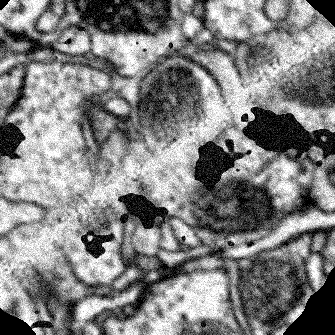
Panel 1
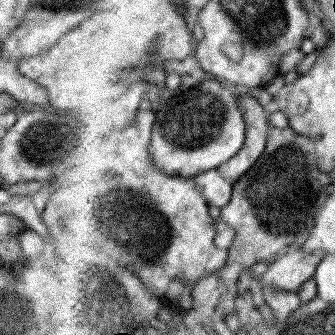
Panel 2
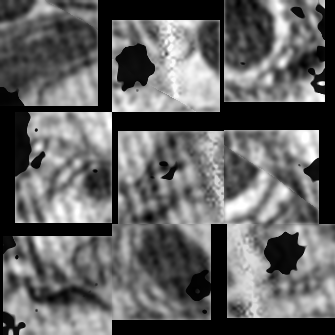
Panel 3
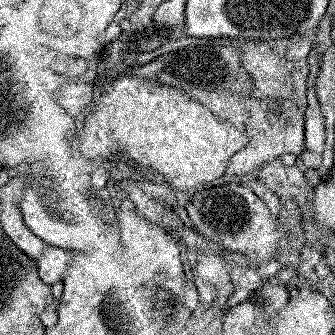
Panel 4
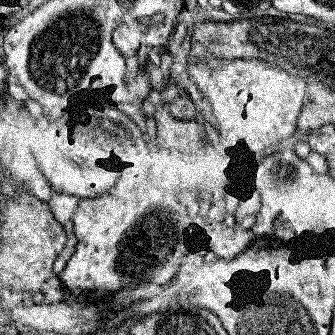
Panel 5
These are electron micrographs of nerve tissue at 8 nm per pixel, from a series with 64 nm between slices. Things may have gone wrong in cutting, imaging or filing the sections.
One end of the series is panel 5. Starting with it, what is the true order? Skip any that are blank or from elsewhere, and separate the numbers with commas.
5, 3, 1, 4, 2

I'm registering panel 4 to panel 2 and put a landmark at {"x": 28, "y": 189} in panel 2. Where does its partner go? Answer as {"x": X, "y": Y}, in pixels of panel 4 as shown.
{"x": 245, "y": 260}

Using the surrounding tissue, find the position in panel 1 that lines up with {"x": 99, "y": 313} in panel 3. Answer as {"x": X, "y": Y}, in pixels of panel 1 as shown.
{"x": 179, "y": 285}

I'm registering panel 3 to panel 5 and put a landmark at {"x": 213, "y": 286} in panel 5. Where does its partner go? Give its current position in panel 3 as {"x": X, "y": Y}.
{"x": 112, "y": 307}

